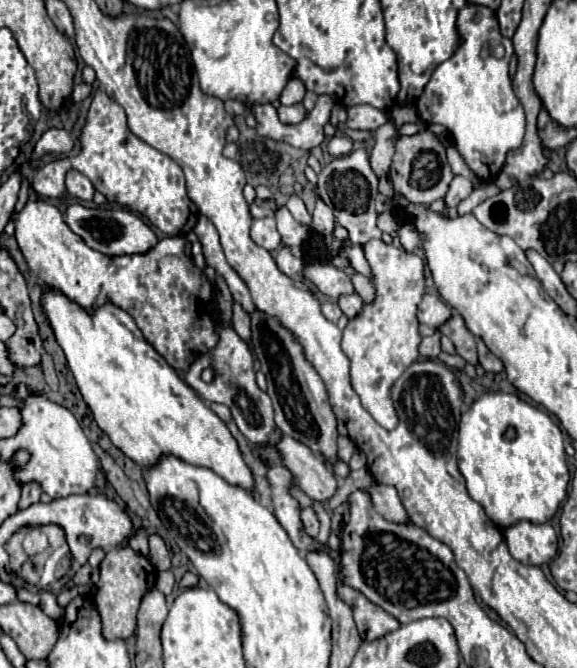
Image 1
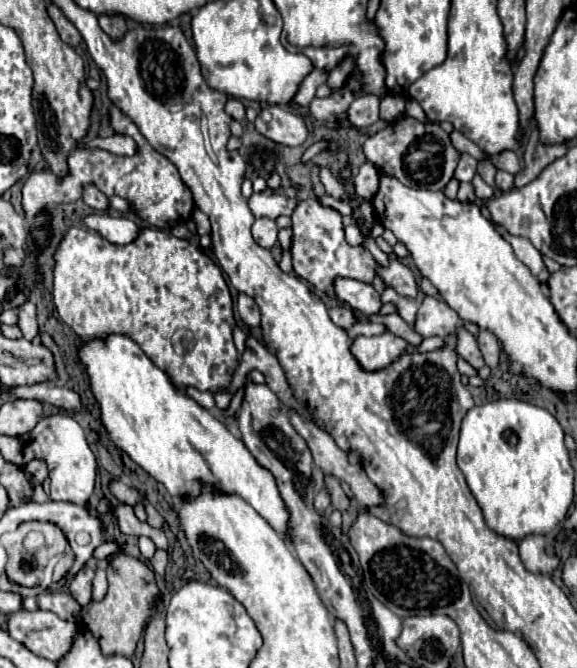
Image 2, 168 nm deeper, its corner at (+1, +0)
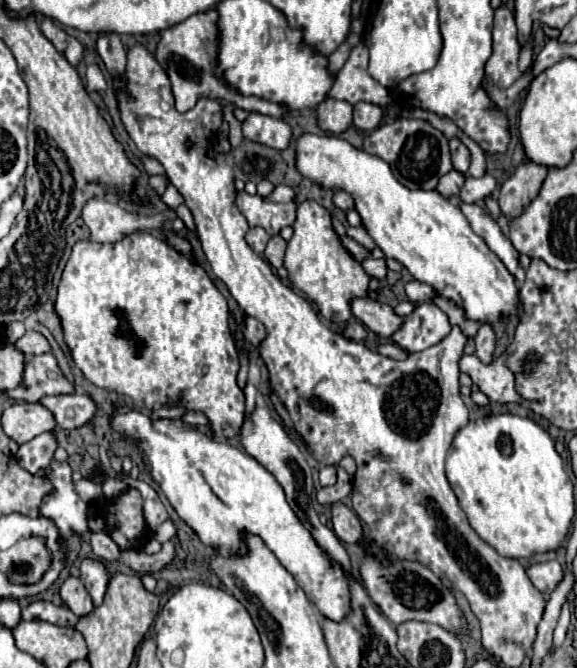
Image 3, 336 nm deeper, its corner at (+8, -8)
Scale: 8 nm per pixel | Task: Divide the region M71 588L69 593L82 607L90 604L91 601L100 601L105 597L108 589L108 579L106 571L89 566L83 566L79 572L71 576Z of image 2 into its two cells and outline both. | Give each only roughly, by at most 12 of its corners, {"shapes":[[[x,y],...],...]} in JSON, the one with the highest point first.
{"shapes":[[[93,568],[71,576],[69,593],[82,607],[92,601]],[[96,569],[92,582],[92,601],[100,601],[108,589],[106,571]]]}

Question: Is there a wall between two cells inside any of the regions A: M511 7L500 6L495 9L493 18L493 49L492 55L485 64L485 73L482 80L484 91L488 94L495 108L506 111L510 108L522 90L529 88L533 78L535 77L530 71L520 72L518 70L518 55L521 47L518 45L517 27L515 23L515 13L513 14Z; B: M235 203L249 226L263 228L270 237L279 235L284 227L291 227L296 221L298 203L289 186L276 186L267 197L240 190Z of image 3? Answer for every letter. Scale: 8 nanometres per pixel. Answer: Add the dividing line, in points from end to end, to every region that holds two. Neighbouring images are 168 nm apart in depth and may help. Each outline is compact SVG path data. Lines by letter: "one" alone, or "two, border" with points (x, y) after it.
A: one
B: one

